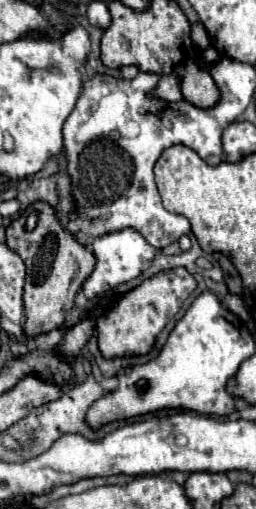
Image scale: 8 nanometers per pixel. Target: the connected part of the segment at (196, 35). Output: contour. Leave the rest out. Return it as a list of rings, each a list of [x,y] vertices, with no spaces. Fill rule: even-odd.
[[[200,22],[190,26],[190,38],[200,50],[206,50],[210,46],[210,38],[208,38],[208,34],[206,34],[206,30],[204,30],[204,26]]]

